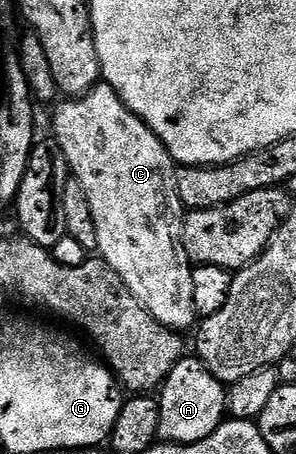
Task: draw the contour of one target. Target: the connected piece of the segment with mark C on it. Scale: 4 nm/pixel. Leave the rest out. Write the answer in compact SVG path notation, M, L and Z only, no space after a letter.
M98 84L93 87L93 91L89 94L83 94L80 98L63 102L56 107L58 110L53 114L52 137L61 145L63 154L67 156L70 175L80 184L83 192L87 192L87 204L91 204L91 216L95 216L95 232L99 232L99 244L96 253L99 255L100 261L107 263L121 277L123 284L127 284L127 288L131 288L135 300L139 300L139 304L143 304L143 308L147 308L147 312L151 312L151 316L155 316L155 320L159 320L159 324L169 326L172 330L178 332L186 332L185 330L189 329L192 331L199 322L195 312L195 299L191 296L191 276L193 275L194 265L190 262L187 252L183 248L183 224L187 211L179 200L179 192L177 191L179 170L173 158L167 152L165 145L159 140L159 136L155 136L155 132L151 132L151 128L144 120L129 111L127 104L123 104L123 100L114 92L112 86Z

